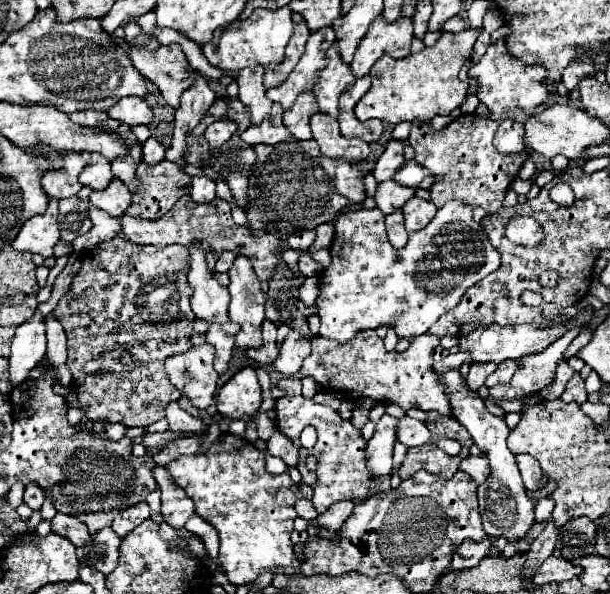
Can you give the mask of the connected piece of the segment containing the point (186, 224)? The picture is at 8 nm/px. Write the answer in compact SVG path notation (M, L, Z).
M188 195L178 199L174 209L170 209L170 213L166 213L166 217L154 219L154 221L146 221L146 219L134 219L124 215L122 217L122 233L126 239L130 239L132 243L140 243L140 245L156 245L156 247L166 247L166 245L186 245L190 247L194 241L198 241L202 245L202 251L206 255L206 265L210 269L210 273L214 273L214 263L220 257L220 253L224 251L232 251L238 255L248 257L254 263L254 271L258 275L260 281L268 281L272 271L276 269L278 261L280 261L280 253L278 253L278 239L274 237L260 237L254 239L254 235L250 235L250 231L246 227L240 227L232 221L230 215L230 203L224 199L214 199L212 203L204 203L198 205L196 201L192 201Z

